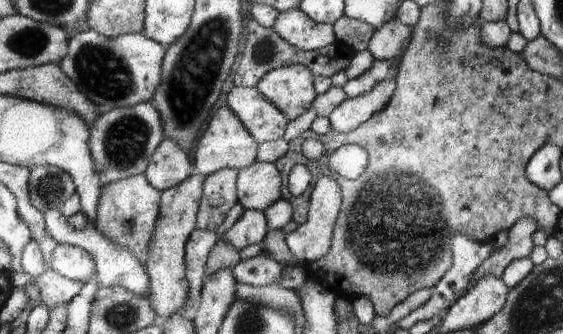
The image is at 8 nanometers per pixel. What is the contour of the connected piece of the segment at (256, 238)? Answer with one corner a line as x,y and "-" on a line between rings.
247,209
242,219
222,236
224,242
232,244
238,252
248,246
261,245
268,234
268,218
260,210

